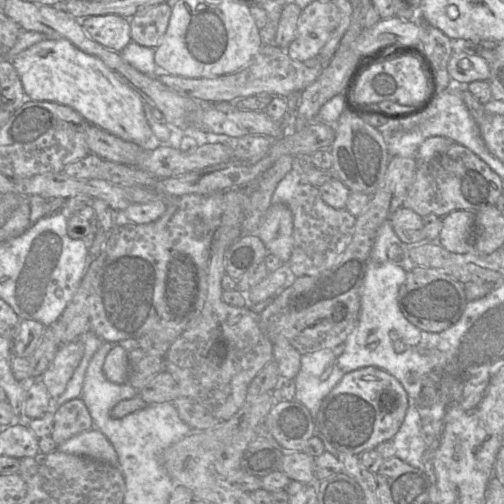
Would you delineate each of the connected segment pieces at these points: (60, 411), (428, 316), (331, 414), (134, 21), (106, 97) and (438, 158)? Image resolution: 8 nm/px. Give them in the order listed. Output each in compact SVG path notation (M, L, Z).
M81 398L53 407L54 426L50 437L57 445L94 428L93 419Z
M416 266L407 272L398 291L397 302L403 316L414 326L426 332L439 333L460 319L468 300L464 283L455 280L443 270Z
M376 366L359 368L344 375L323 399L314 416L315 435L324 443L326 452L337 457L343 454L359 456L393 439L407 408L407 393L393 375Z
M161 3L131 17L129 19L131 40L155 49L167 30L171 12L169 4Z
M43 39L10 61L28 99L69 106L90 124L143 149L159 145L144 116L139 95L101 59L83 52L67 39Z
M453 143L445 152L436 155L429 161L418 164L412 185L402 207L413 210L421 217L429 214L444 217L457 210L476 212L483 207L494 206L502 194L502 178L471 150L458 143Z

